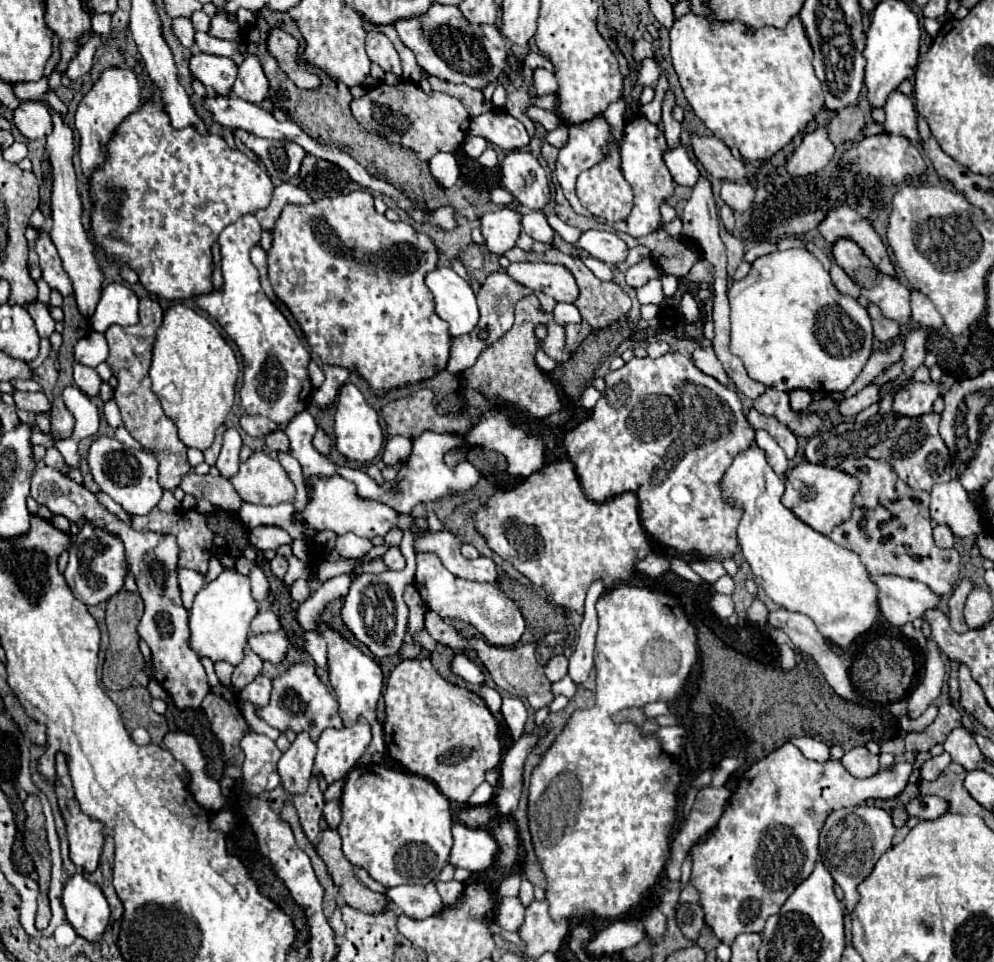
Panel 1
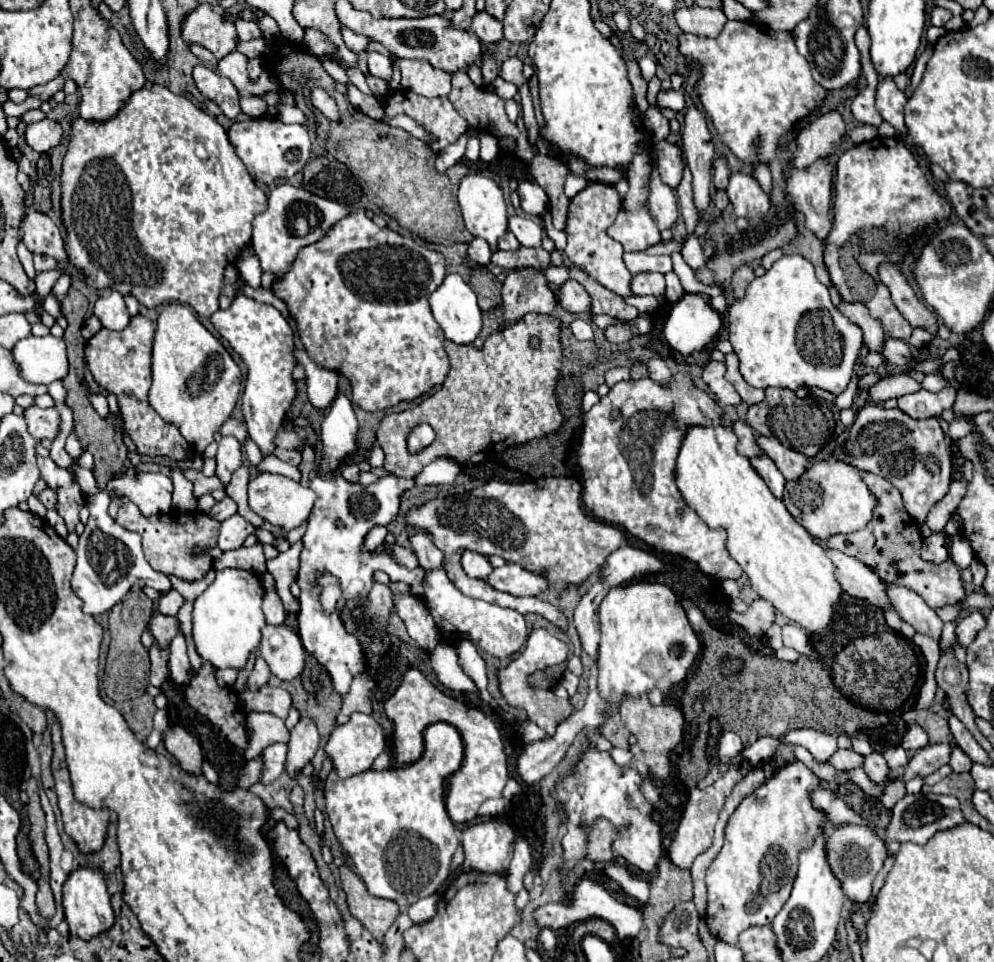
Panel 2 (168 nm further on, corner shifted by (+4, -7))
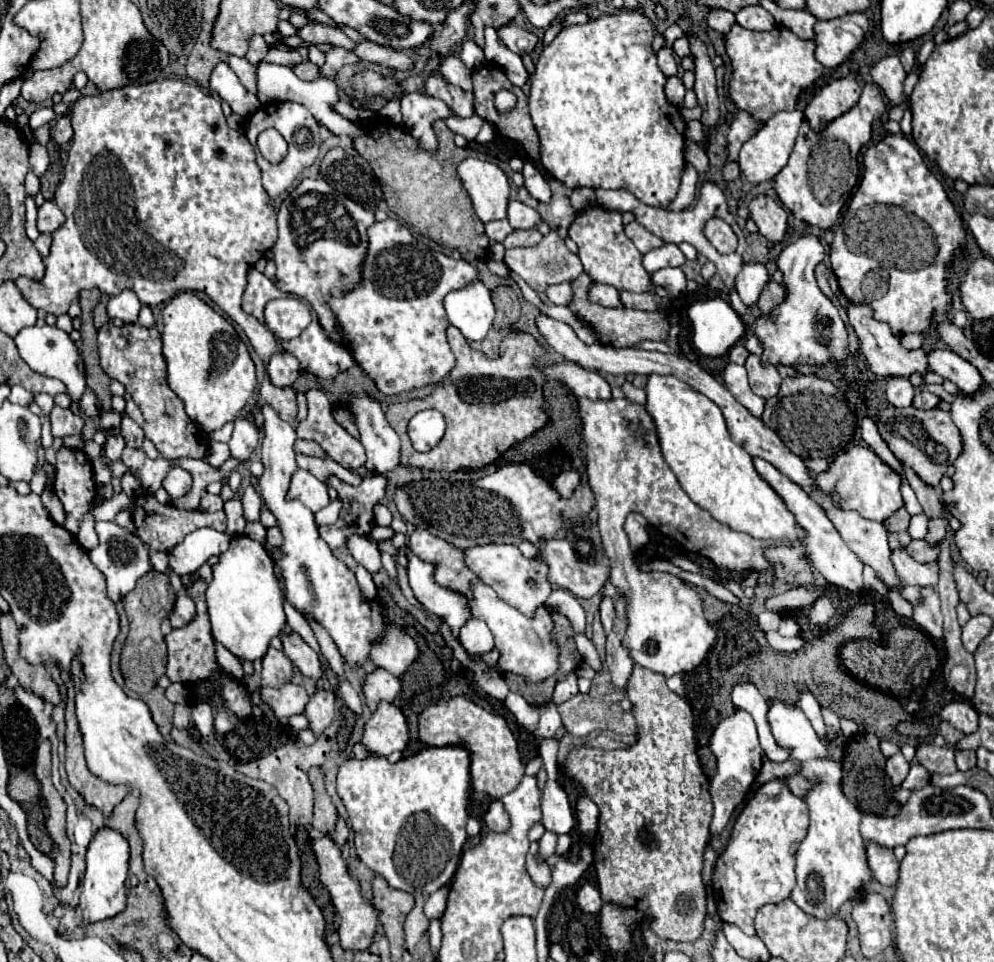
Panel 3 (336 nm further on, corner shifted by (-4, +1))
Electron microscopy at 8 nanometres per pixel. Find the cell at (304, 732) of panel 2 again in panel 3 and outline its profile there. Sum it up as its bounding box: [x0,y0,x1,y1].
[305,689,337,735]

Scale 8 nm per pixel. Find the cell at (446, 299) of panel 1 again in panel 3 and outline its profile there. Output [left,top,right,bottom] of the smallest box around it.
[445,281,495,341]

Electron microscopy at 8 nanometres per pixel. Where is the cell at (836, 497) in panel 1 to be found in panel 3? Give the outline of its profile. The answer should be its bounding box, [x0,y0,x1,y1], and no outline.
[815,447,903,521]

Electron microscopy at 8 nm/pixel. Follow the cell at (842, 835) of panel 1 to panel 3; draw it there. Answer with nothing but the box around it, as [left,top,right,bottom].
[867,843,899,887]

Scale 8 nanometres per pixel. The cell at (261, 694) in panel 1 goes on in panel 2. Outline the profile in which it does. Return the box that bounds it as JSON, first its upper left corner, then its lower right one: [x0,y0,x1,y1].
[241,687,291,719]

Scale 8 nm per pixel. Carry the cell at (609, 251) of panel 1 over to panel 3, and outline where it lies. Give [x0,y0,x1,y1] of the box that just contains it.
[643,245,685,275]

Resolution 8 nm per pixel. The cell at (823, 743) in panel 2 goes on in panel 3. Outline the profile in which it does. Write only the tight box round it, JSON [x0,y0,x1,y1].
[821,707,839,737]

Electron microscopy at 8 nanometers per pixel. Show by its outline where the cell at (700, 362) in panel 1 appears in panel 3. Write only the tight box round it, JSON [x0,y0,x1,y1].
[723,363,765,417]

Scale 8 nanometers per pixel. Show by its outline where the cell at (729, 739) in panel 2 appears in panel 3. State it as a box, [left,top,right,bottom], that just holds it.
[709,709,763,835]

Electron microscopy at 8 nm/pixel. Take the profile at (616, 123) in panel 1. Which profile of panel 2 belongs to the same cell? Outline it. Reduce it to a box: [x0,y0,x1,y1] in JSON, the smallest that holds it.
[565,181,631,295]

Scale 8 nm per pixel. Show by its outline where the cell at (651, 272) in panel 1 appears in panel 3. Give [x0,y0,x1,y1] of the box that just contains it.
[651,267,687,297]

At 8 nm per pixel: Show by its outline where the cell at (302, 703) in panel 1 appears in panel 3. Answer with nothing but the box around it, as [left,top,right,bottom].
[363,669,403,711]

